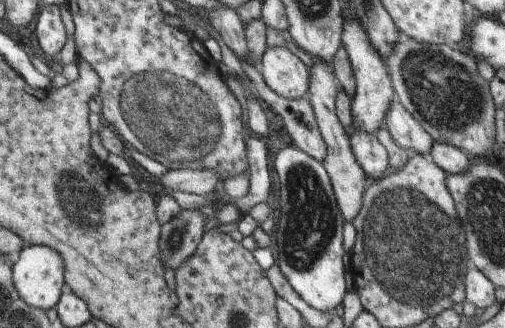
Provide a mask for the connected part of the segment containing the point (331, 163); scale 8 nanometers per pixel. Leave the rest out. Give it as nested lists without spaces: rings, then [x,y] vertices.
[[[315,58],[312,61],[316,61],[309,71],[309,86],[307,89],[306,97],[310,102],[311,108],[313,109],[315,120],[317,123],[317,128],[319,129],[321,138],[323,139],[326,153],[322,159],[321,164],[325,169],[325,172],[328,174],[329,182],[331,183],[331,188],[333,189],[333,194],[340,210],[341,216],[343,217],[343,221],[351,222],[355,215],[358,213],[362,203],[362,196],[364,193],[364,175],[365,173],[362,171],[362,168],[356,163],[355,157],[353,156],[351,145],[349,141],[349,133],[348,130],[344,129],[338,118],[335,114],[335,95],[336,95],[336,87],[334,86],[334,79],[332,79],[332,75],[328,73],[328,64],[324,62],[320,62]]]

